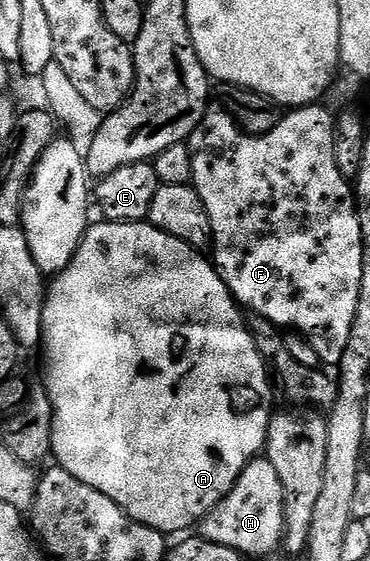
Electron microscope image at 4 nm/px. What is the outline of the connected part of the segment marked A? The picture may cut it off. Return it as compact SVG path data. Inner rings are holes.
M101 220L98 223L98 226L96 223L90 225L89 229L86 230L85 235L81 238L79 248L71 260L71 264L48 283L45 295L41 340L43 351L45 350L45 379L43 379L43 385L53 405L53 449L51 454L54 459L57 457L56 465L62 470L71 472L71 476L75 476L75 480L83 480L83 484L91 484L91 488L103 492L103 496L111 496L111 500L115 500L115 504L119 504L119 508L125 510L125 515L128 518L134 518L139 524L143 524L147 528L155 528L166 536L172 536L172 534L177 533L177 535L180 535L182 532L192 531L189 530L192 526L194 529L201 519L209 515L211 508L215 508L215 504L219 504L219 500L223 500L227 496L227 492L231 492L231 488L237 482L237 478L243 472L246 464L264 451L269 419L275 410L275 407L273 407L274 387L271 385L271 374L266 367L265 361L261 359L261 353L255 348L253 335L249 333L246 319L244 317L241 319L242 311L239 309L238 303L233 295L229 293L229 289L225 287L223 279L217 275L216 266L213 265L212 261L202 251L194 250L193 247L186 244L183 240L179 240L175 236L171 236L167 232L149 225L148 221L106 222Z

